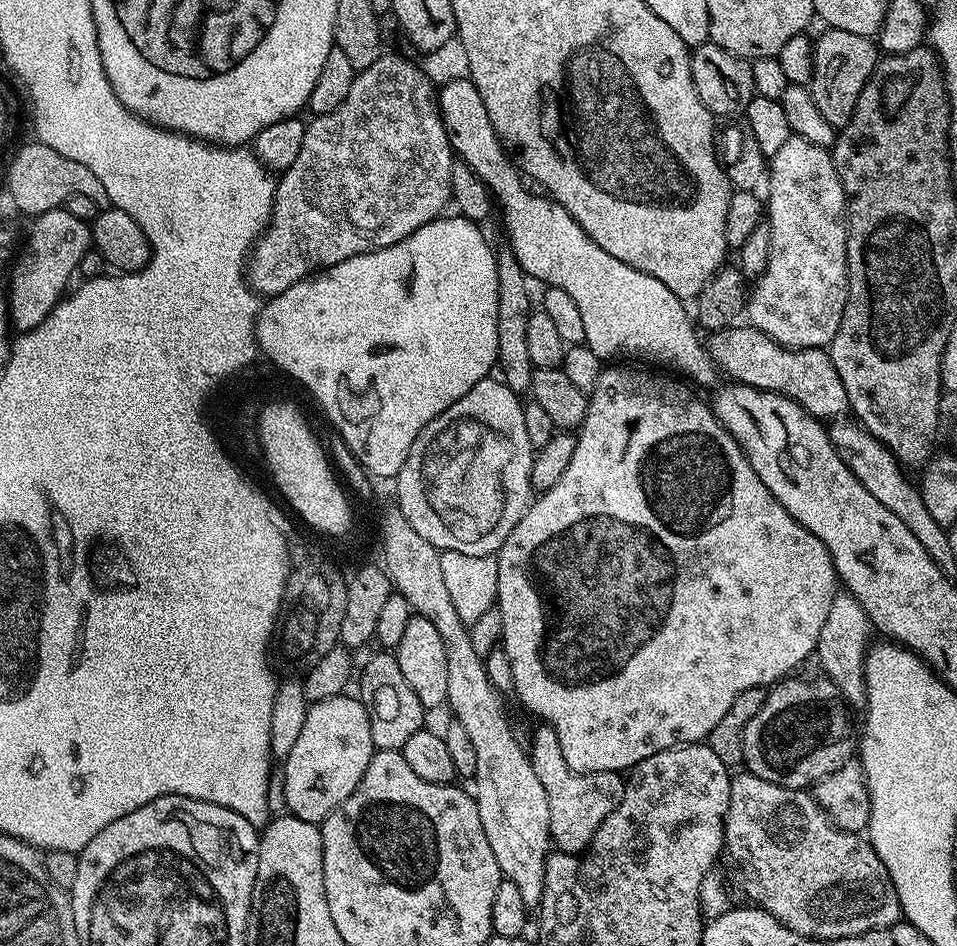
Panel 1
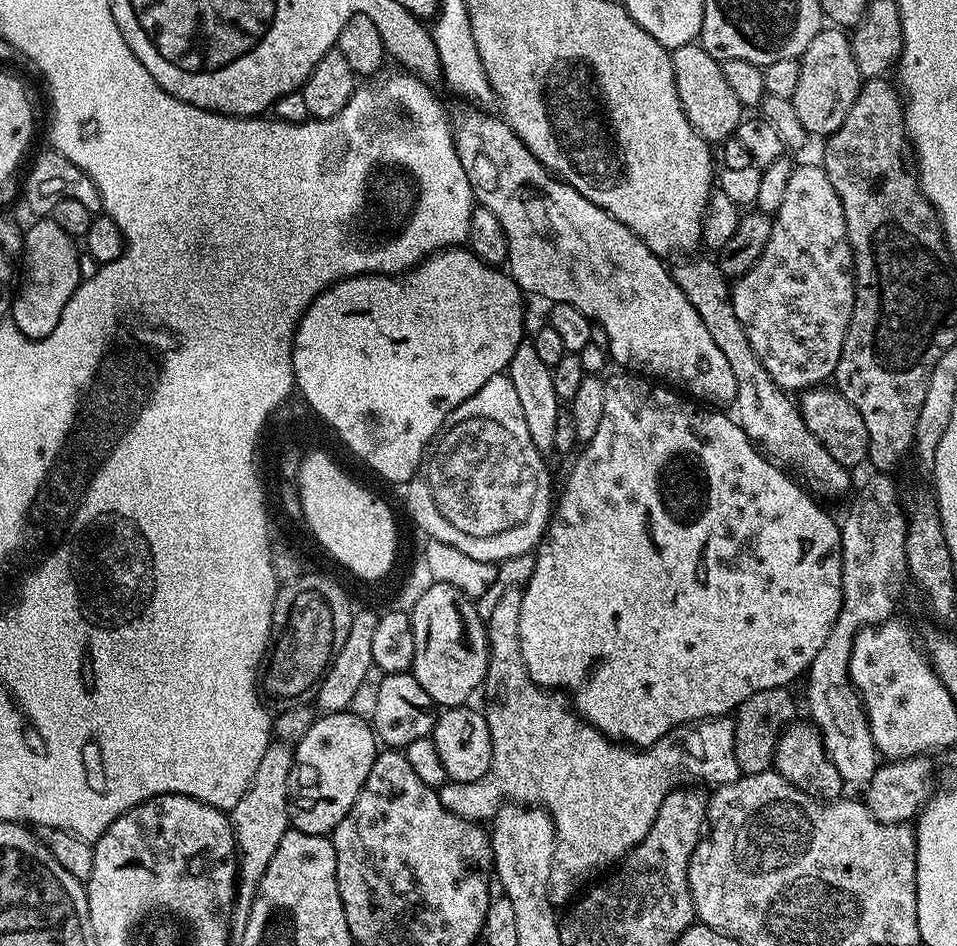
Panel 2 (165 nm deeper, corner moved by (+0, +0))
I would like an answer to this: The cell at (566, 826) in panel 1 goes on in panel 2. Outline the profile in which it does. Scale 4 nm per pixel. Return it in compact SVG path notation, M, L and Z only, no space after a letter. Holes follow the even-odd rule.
M519 587L508 588L504 593L501 591L486 622L488 669L482 685L482 696L488 699L486 715L492 739L490 770L482 778L478 778L478 782L445 783L439 789L440 801L442 806L446 806L446 810L473 822L491 821L505 802L525 806L539 805L543 808L551 816L552 825L556 827L556 849L552 855L548 897L553 905L561 906L564 903L567 905L577 895L576 887L579 884L589 883L588 876L602 871L603 868L611 869L619 865L628 851L638 842L642 842L642 838L646 838L650 826L654 826L654 818L658 818L662 802L672 793L672 789L681 787L685 782L700 782L696 780L705 780L711 786L719 786L732 784L740 779L742 773L738 758L734 756L736 722L732 718L701 720L695 726L672 729L659 744L652 744L648 748L637 748L609 740L591 726L544 728L536 740L536 724L572 724L577 723L578 716L570 707L569 701L567 704L560 697L563 695L559 691L542 688L528 677L518 638L518 610L521 602L522 591Z

